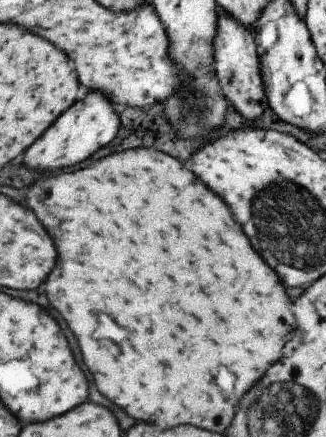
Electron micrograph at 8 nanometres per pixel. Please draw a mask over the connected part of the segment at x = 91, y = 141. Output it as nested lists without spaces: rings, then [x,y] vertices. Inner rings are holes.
[[[89,91],[82,101],[75,101],[69,109],[66,109],[57,117],[51,127],[37,139],[27,151],[25,151],[23,163],[29,169],[36,171],[48,171],[61,169],[69,165],[75,165],[91,157],[97,149],[105,146],[119,128],[117,115],[112,112],[109,99],[97,91]]]

